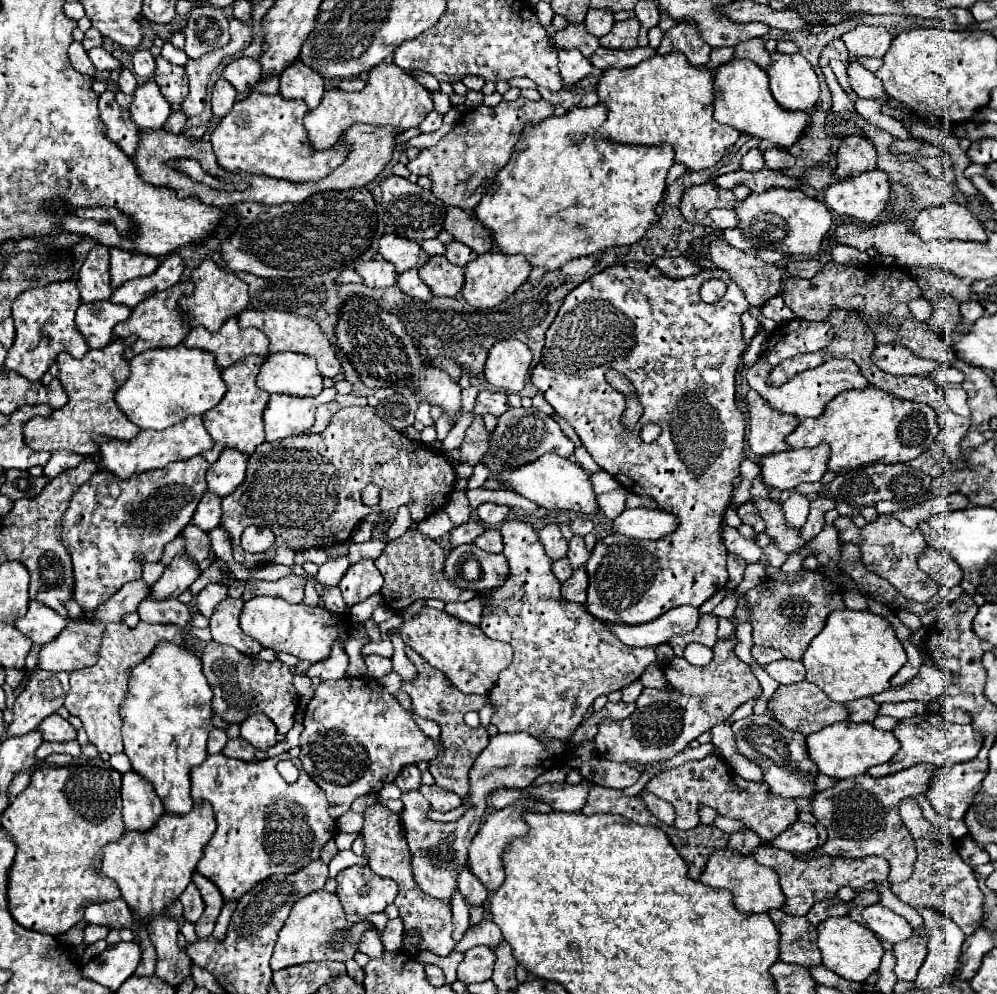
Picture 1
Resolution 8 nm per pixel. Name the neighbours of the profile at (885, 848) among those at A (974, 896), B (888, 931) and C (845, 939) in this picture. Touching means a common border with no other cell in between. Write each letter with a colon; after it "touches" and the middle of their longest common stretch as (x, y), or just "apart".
A: touches (911, 837)
B: apart
C: apart

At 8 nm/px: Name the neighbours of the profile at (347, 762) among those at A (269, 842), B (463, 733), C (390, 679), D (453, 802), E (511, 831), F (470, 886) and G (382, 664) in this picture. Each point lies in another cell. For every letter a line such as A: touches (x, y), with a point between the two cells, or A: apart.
A: touches (318, 786)
B: touches (442, 753)
C: touches (385, 688)
D: apart
E: apart
F: apart
G: touches (372, 678)

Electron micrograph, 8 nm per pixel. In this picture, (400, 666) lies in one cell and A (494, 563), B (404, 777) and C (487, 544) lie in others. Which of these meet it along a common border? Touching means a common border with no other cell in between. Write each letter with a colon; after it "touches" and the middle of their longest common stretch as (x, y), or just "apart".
A: apart
B: apart
C: apart

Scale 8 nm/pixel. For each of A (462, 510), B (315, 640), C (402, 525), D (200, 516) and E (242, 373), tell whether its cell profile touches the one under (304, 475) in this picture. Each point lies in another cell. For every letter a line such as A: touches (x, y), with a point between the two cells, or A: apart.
A: touches (448, 499)
B: apart
C: touches (409, 511)
D: touches (221, 512)
E: touches (256, 447)

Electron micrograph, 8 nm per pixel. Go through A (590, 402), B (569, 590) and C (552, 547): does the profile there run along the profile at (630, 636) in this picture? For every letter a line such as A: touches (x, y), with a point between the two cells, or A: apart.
A: touches (656, 617)
B: apart
C: apart

